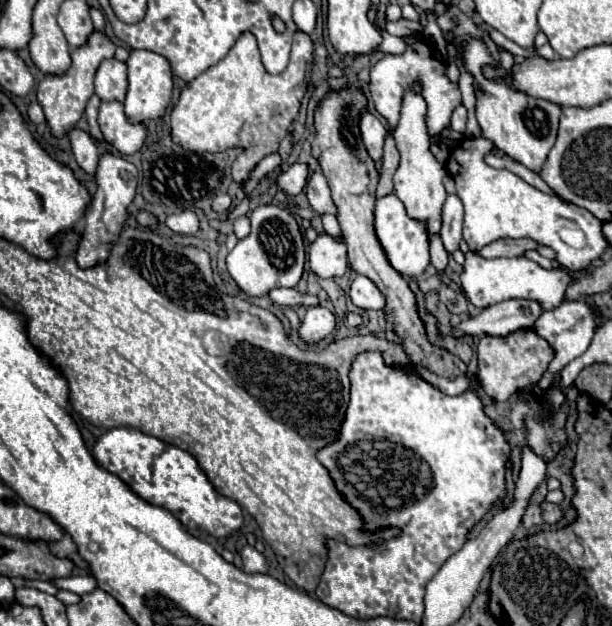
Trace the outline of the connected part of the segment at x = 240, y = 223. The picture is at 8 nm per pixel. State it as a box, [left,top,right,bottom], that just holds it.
[233,216,251,240]

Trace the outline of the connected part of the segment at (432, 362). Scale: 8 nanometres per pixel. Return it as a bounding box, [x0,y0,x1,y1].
[311,88,467,380]

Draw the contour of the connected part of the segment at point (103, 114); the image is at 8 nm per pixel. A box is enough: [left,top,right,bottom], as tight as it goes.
[99,100,147,154]

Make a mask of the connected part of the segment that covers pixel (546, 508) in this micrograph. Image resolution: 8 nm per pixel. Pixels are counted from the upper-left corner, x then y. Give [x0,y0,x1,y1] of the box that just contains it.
[539,502,561,524]

